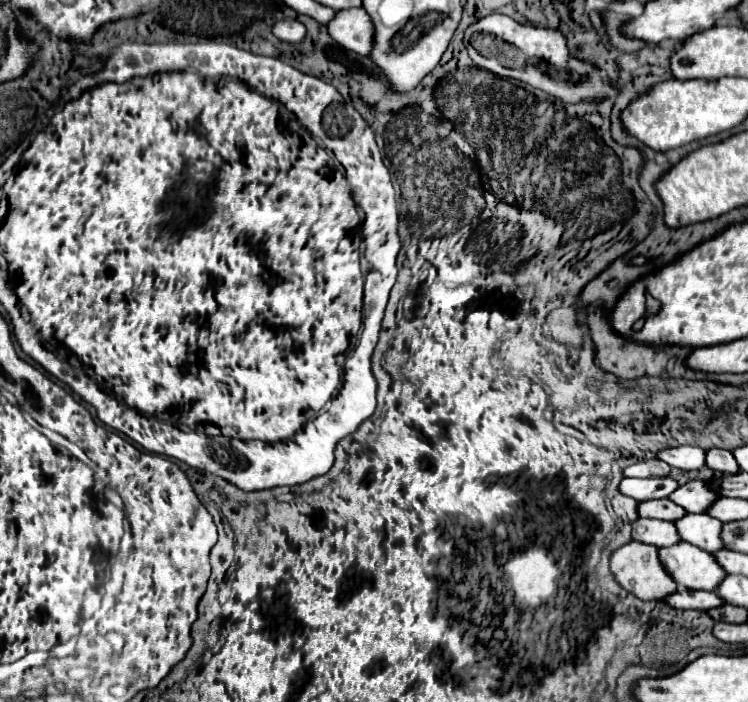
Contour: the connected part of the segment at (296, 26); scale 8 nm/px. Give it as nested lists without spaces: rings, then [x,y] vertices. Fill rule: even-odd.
[[[276,21],[276,25],[272,25],[272,33],[288,43],[298,43],[304,39],[306,29],[300,21]]]

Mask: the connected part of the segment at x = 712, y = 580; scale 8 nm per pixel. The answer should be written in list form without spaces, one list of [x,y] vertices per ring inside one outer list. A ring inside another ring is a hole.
[[[684,541],[658,549],[658,557],[678,587],[682,585],[686,589],[714,591],[716,585],[726,577],[724,569],[716,565],[708,551],[696,549],[696,545],[688,545]]]

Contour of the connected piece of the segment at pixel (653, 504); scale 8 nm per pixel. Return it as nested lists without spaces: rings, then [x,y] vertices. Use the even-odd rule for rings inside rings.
[[[670,499],[642,501],[642,503],[638,503],[638,517],[650,517],[650,519],[662,519],[662,521],[676,521],[676,515],[684,517],[686,511],[680,509],[680,505],[674,505]]]

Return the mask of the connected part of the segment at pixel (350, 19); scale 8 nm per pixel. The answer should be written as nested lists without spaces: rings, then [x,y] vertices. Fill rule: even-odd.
[[[364,9],[336,11],[334,19],[326,27],[328,35],[344,49],[368,55],[368,49],[372,47],[372,21],[368,21],[368,13],[364,13]]]

